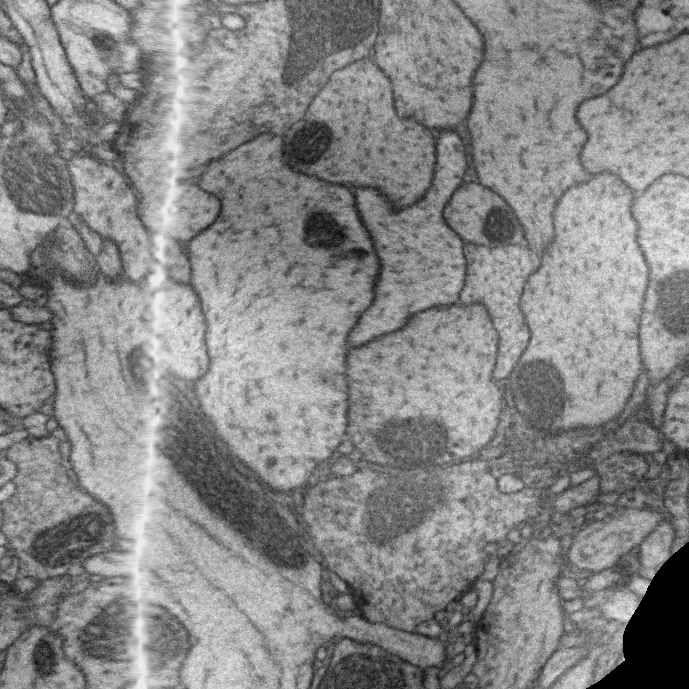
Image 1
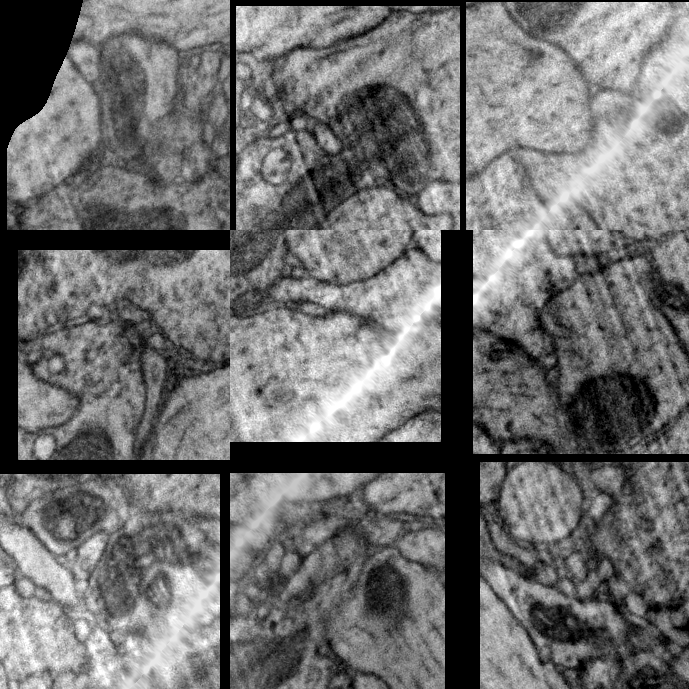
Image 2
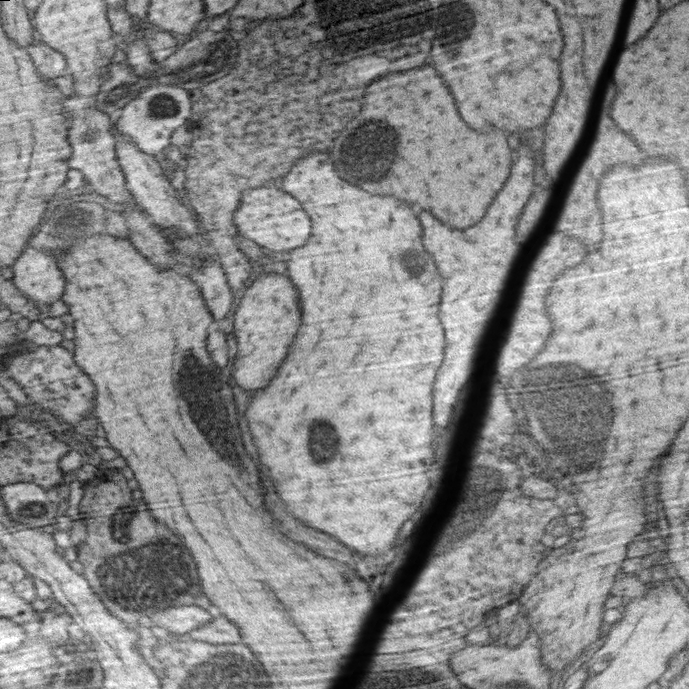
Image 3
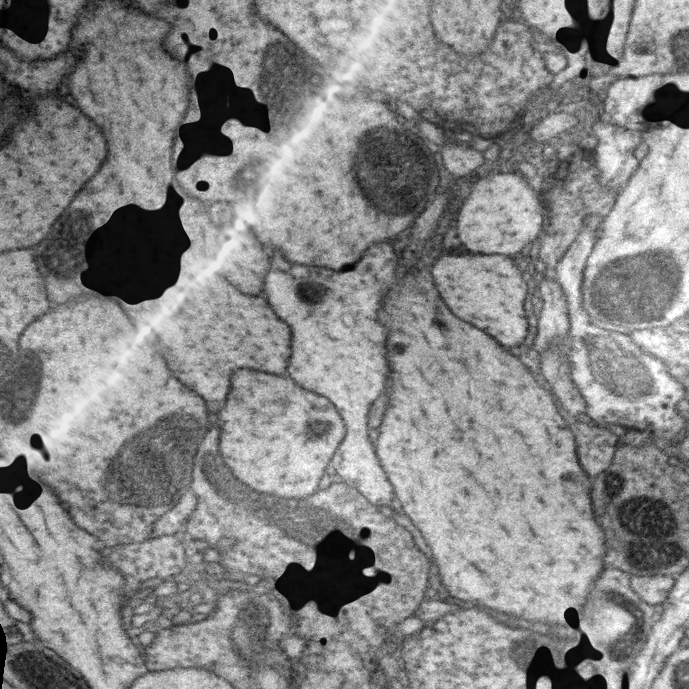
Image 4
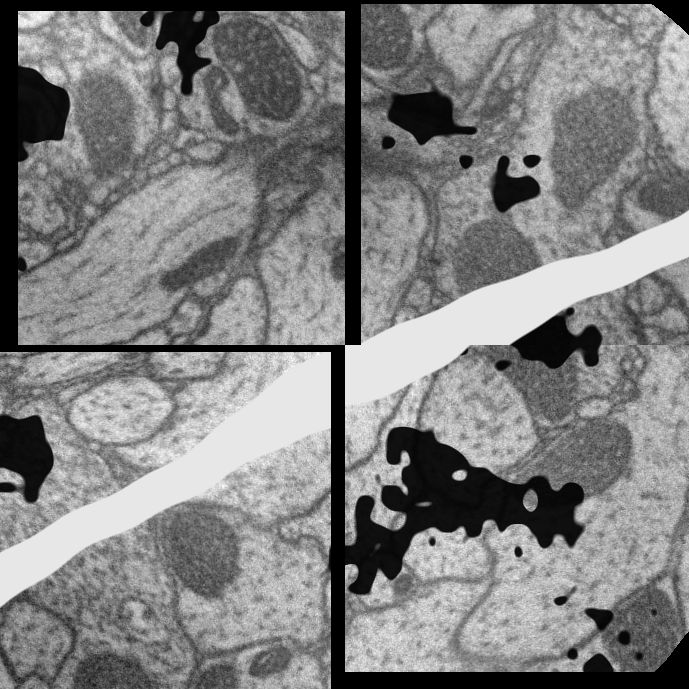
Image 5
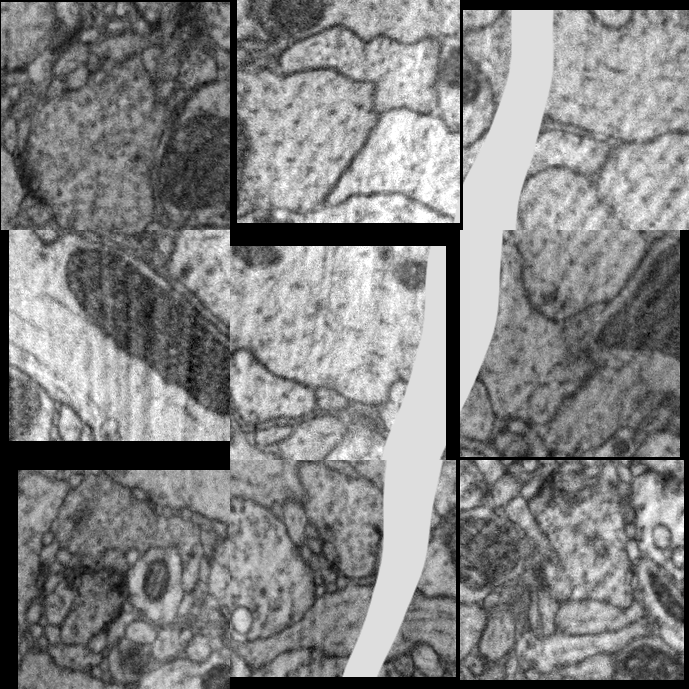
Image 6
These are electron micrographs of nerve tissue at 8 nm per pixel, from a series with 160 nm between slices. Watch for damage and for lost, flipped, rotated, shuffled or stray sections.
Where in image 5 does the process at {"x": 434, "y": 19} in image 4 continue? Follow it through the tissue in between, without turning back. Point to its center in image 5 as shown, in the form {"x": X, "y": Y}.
{"x": 34, "y": 640}

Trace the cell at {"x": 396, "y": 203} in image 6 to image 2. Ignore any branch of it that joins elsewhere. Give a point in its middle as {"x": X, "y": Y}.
{"x": 284, "y": 400}

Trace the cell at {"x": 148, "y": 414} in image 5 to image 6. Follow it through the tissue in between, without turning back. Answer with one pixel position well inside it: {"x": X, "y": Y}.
{"x": 469, "y": 413}

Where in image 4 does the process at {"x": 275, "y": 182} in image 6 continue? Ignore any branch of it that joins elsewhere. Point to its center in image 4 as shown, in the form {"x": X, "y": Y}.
{"x": 278, "y": 438}

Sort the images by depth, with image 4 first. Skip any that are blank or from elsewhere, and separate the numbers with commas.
4, 2, 5, 3, 1, 6

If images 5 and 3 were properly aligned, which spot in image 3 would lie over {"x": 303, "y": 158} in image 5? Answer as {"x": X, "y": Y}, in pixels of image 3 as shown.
{"x": 223, "y": 529}

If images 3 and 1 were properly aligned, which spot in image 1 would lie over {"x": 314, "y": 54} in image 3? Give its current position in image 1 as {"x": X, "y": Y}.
{"x": 283, "y": 52}

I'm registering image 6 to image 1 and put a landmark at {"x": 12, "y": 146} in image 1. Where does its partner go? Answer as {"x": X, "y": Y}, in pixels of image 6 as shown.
{"x": 490, "y": 577}

